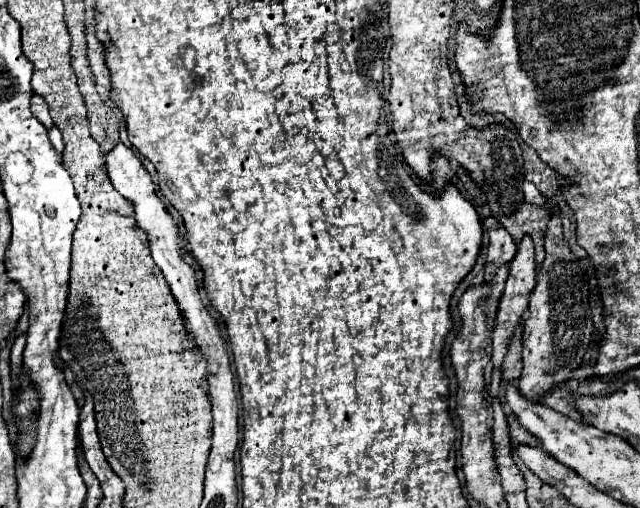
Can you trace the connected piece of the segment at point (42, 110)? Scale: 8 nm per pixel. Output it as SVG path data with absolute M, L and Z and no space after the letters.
M33 95L33 99L31 99L31 113L33 113L45 127L53 127L53 119L51 119L51 115L49 115L49 107L47 107L47 103L45 103L43 97Z

